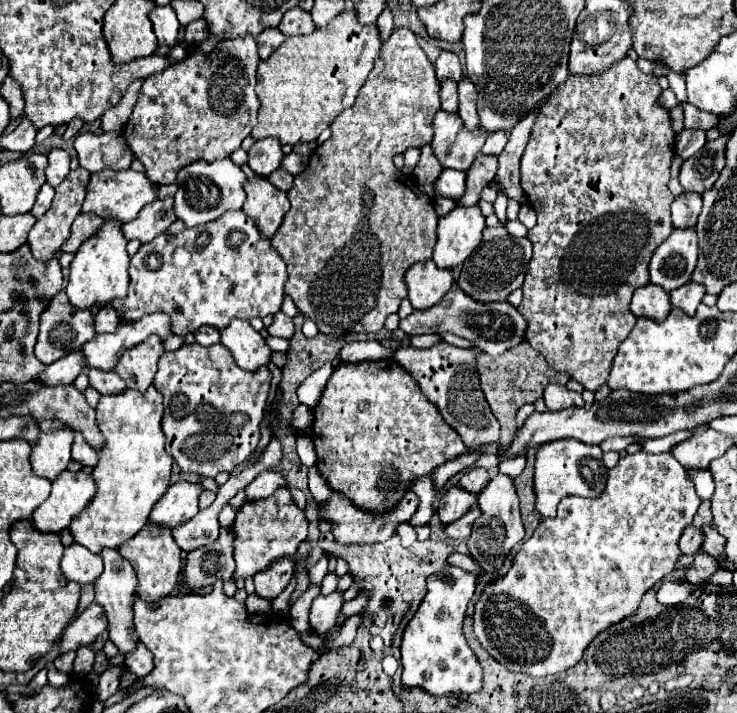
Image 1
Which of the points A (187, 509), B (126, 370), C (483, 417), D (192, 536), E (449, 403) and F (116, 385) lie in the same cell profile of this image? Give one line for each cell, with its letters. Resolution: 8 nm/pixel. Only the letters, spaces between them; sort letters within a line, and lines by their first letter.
A
B
C E
D
F

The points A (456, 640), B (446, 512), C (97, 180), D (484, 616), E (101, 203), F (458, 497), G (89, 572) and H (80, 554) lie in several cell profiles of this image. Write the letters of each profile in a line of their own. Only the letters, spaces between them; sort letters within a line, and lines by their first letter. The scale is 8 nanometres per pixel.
A
B F
C E
D
G H

